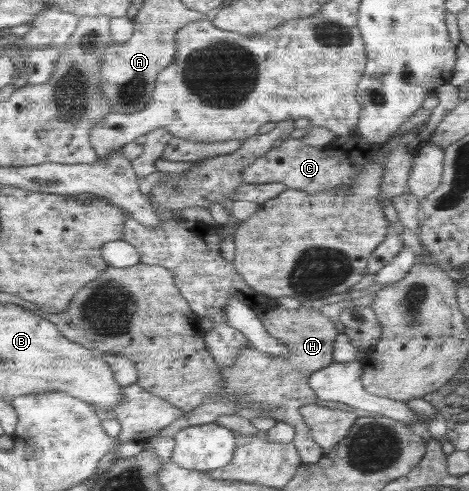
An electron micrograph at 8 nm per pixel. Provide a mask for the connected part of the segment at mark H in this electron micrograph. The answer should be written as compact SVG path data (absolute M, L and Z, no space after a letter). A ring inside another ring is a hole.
M278 305L269 306L267 311L257 313L262 326L271 337L282 341L289 349L288 358L274 358L268 353L260 352L252 345L237 352L234 362L228 366L219 366L218 370L225 380L225 387L211 400L225 399L230 393L242 391L238 397L245 405L257 403L262 409L270 409L268 415L274 420L283 421L295 428L293 445L300 460L313 463L323 457L324 453L313 441L312 433L300 414L300 407L317 403L315 392L308 384L310 375L318 369L334 362L333 346L339 335L335 325L315 309L305 309L302 305L297 310L284 309Z

